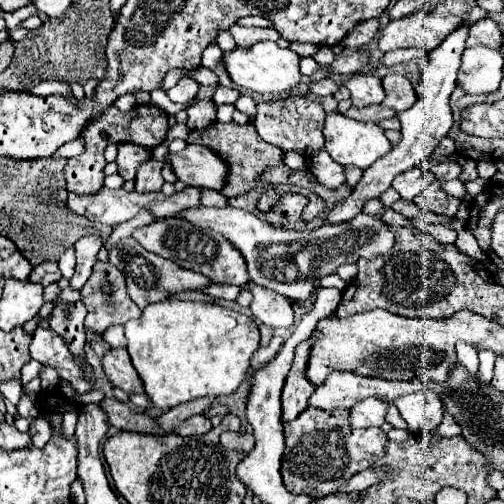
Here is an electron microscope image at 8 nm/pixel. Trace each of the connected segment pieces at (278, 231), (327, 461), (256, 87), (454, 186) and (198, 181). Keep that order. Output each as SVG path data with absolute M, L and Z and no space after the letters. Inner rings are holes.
M196 207L184 211L182 217L198 227L210 227L212 231L224 235L246 257L250 281L260 287L272 289L274 293L284 295L290 301L310 299L316 281L322 279L324 275L336 273L340 265L358 263L358 259L376 259L386 251L390 251L396 243L396 235L390 229L390 225L384 223L380 217L368 213L360 213L356 215L356 219L350 219L348 223L336 223L328 227L322 225L312 231L308 229L296 231L296 229L286 229L284 225L272 225L268 221L262 221L254 213L234 207L224 207L224 209ZM292 261L298 271L296 281L292 281Z
M314 407L304 409L294 421L284 423L286 449L282 455L282 479L290 493L318 495L318 489L324 489L324 495L340 491L356 473L374 465L380 457L386 455L388 435L378 429L354 429L348 427L348 409L344 411L320 411Z
M272 41L256 43L254 47L240 49L236 47L232 53L224 53L224 65L230 73L230 79L252 93L292 93L298 89L302 81L300 73L300 55L292 49L282 49Z
M446 181L444 185L442 185L442 189L448 193L448 195L454 195L454 197L458 197L458 199L466 199L468 197L468 191L466 191L466 187L464 187L464 183L462 181Z
M188 145L180 153L168 153L166 159L186 185L222 191L228 181L228 163L204 145Z

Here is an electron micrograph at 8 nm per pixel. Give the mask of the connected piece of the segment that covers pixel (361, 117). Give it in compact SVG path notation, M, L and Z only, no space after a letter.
M370 105L370 107L364 107L364 109L356 109L356 107L350 107L346 111L348 117L352 119L358 119L358 121L374 121L374 123L380 123L382 119L390 119L390 117L398 117L396 111L384 107L384 105Z

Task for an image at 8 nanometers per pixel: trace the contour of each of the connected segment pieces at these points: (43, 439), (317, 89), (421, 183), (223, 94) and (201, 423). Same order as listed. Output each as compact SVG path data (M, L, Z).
M36 417L30 425L30 433L32 433L32 439L34 439L34 447L42 449L50 439L52 439L52 427L46 419L42 417Z
M324 77L324 79L316 81L316 83L310 83L310 91L316 93L316 95L320 95L320 97L324 97L324 95L334 95L334 93L338 91L338 87L340 87L340 83L336 83L336 81L330 79L330 77Z
M414 167L414 169L408 169L406 173L398 175L392 181L392 187L400 193L402 199L414 201L432 181L434 181L434 175L432 173L426 173L420 167Z
M218 87L218 91L214 93L212 99L216 103L230 103L230 105L234 105L238 101L238 97L240 97L240 93L236 89L232 89L232 87Z
M202 413L202 415L196 415L196 417L190 417L188 421L184 421L180 427L178 427L178 435L186 437L186 435L204 435L212 429L212 423L210 419Z

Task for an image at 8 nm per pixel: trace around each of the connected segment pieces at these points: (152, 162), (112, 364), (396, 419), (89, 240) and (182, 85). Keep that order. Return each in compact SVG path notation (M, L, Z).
M153 157L143 163L136 173L135 191L138 193L160 191L164 184L163 166L164 162L156 161Z
M124 347L110 349L104 355L102 365L114 387L120 387L128 395L144 393L144 383L140 383L140 375L136 375L136 369L132 367L132 361L128 359L128 351Z
M390 403L388 407L386 422L390 423L394 428L407 429L407 423L402 419L398 409L393 403Z
M100 233L86 235L76 243L76 273L70 279L70 287L82 289L92 273L92 265L98 261L98 251L102 249L104 241Z
M180 79L180 83L176 83L172 89L166 91L166 95L174 101L174 103L180 103L180 105L186 105L188 101L192 101L196 97L196 93L200 91L200 83L196 83L194 79Z

